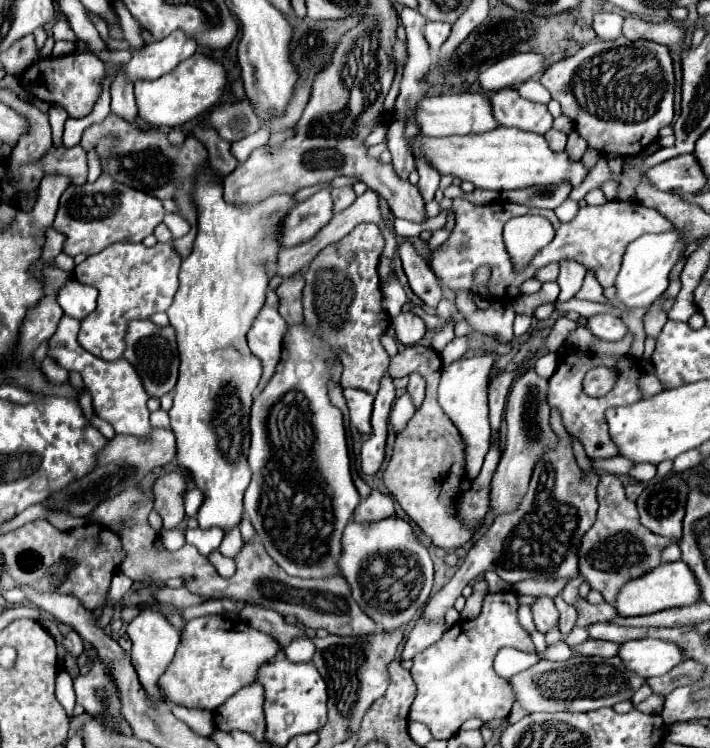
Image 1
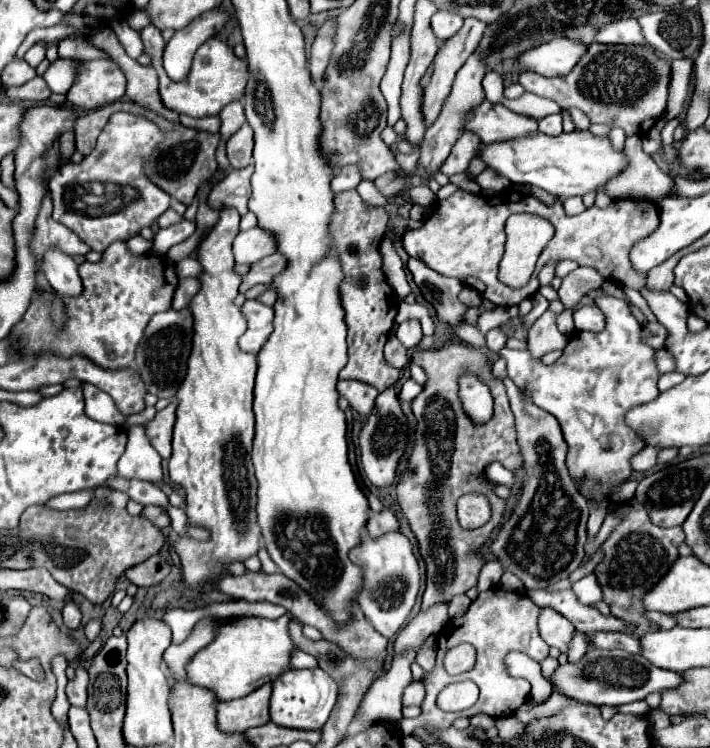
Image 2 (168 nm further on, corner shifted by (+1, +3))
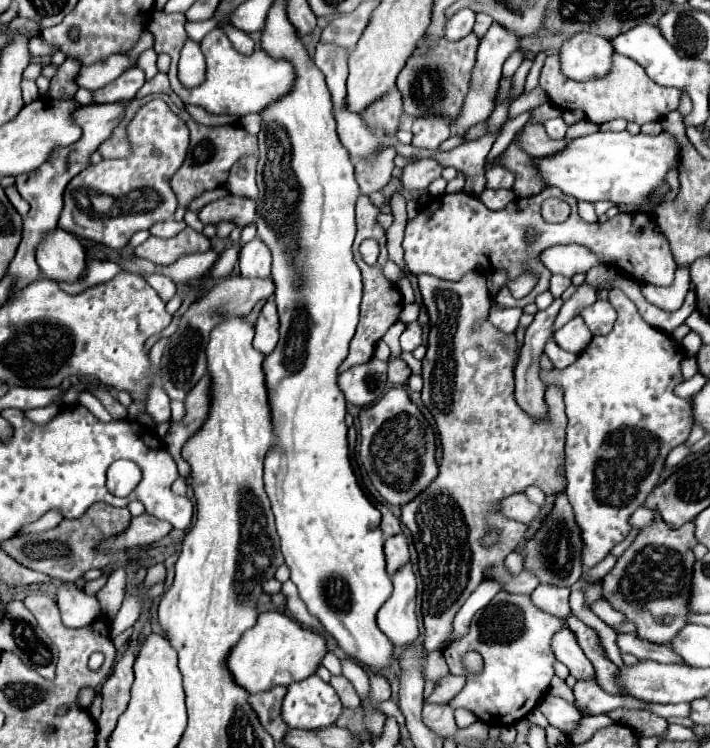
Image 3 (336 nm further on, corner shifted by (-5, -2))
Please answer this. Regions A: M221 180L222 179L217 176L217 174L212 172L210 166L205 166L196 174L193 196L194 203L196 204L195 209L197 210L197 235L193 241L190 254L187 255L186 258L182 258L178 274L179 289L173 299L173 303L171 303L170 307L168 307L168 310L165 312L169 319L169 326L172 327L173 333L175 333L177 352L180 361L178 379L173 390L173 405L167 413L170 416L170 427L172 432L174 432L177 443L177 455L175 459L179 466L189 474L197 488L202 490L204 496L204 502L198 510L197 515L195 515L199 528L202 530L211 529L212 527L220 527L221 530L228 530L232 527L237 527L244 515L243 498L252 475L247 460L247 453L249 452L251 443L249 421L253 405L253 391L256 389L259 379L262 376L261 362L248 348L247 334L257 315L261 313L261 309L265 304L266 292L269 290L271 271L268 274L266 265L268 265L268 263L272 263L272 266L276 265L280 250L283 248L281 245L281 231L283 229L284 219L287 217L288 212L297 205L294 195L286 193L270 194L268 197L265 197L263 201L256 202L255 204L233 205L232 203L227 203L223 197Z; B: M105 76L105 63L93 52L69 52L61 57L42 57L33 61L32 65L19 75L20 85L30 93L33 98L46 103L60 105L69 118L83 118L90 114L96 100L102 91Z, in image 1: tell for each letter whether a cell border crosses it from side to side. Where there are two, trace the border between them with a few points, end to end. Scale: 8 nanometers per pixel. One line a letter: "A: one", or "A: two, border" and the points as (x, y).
A: one
B: one

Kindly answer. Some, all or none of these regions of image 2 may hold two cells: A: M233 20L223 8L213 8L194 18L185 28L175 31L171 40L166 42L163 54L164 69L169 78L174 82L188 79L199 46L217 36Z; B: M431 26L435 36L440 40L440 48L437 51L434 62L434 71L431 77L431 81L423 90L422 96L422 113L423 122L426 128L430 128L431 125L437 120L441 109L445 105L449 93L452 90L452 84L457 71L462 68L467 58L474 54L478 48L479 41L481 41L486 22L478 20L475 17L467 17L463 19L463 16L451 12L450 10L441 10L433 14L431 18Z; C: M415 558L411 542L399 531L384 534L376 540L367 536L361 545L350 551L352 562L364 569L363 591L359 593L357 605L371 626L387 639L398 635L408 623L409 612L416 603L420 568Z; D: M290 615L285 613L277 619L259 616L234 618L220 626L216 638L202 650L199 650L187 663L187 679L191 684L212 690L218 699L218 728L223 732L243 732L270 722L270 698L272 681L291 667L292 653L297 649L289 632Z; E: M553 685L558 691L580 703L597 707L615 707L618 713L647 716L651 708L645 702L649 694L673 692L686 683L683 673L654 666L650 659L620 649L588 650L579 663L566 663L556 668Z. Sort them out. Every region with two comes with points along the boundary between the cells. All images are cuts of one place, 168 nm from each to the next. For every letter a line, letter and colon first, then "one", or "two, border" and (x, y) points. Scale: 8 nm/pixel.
A: one
B: two, border (464, 19), (462, 26), (441, 44)
C: one
D: two, border (271, 682), (266, 681), (262, 683), (242, 697), (218, 701)
E: two, border (644, 701), (640, 699), (613, 706)

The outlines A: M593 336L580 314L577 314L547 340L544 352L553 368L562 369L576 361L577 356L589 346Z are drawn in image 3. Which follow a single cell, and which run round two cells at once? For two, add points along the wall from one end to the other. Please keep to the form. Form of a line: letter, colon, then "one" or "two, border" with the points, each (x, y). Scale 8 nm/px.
A: two, border (553, 337), (562, 348), (578, 355)

